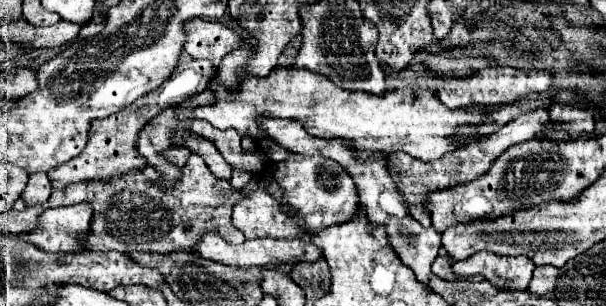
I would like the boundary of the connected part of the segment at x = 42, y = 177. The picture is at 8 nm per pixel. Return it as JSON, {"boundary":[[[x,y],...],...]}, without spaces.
{"boundary":[[[44,172],[42,174],[32,174],[30,180],[28,180],[28,186],[22,192],[22,198],[26,200],[28,206],[42,204],[42,202],[48,200],[50,190],[52,190],[52,186],[50,186],[50,180]]]}

